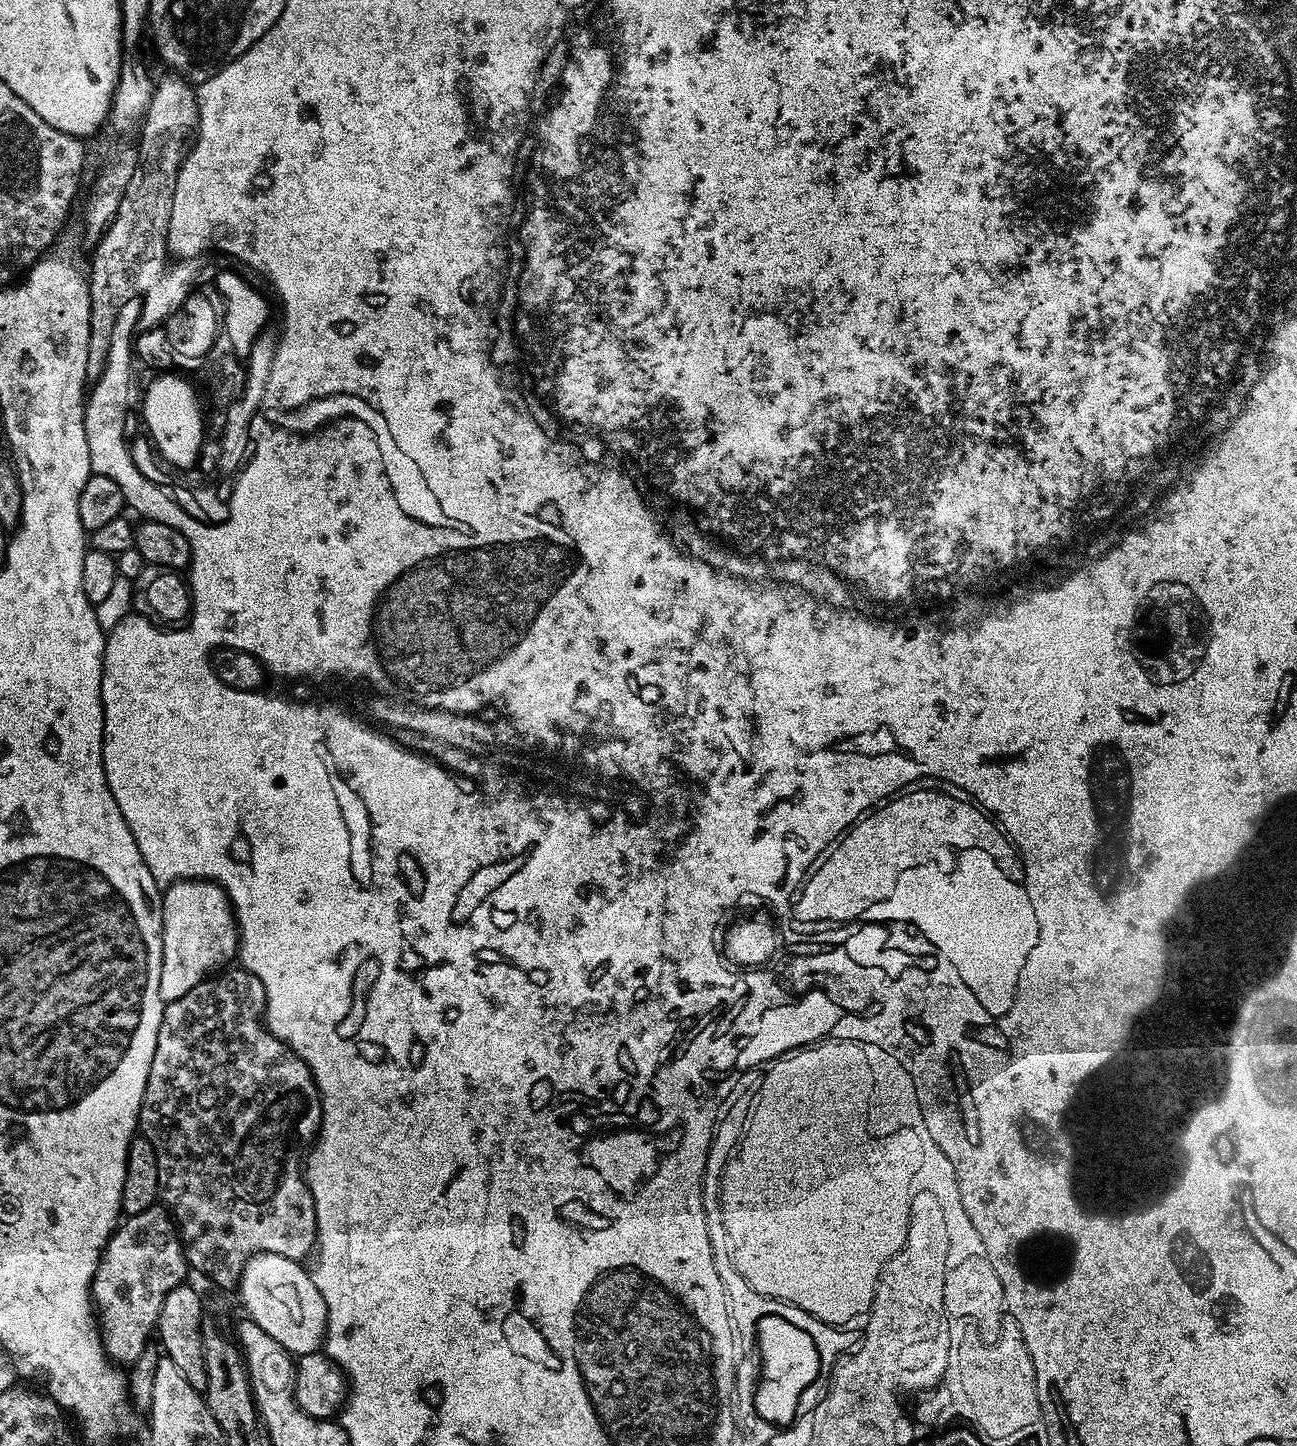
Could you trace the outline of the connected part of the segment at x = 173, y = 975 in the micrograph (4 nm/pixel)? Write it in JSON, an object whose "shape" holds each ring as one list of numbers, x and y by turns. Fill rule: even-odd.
{"shape":[[178,880,163,889,162,899,162,978,158,978,158,994,162,994,164,1003,169,1004,182,998,182,994,190,994,190,990,209,979,210,974,231,965,237,959,240,929,236,926,236,913,232,910,227,894,211,880]]}

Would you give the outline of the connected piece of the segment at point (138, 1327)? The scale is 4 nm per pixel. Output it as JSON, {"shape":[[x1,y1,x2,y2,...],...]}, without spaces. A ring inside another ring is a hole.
{"shape":[[147,1208,142,1214,127,1217,117,1227,92,1280,92,1303,98,1317,100,1340,109,1360,120,1366,134,1364,157,1331,166,1294,185,1283,188,1276,190,1269,180,1230,167,1208]]}

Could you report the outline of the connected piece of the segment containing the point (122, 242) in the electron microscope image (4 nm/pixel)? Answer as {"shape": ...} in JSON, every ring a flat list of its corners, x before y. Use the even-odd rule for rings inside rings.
{"shape":[[164,74,161,80,155,81,148,113,144,116,142,123,139,125,140,146,138,145,138,155,136,157,136,165,134,166,134,174,131,175,130,184,126,186,126,192,122,196,122,202,118,205,118,212,114,214,113,222,105,230,104,235,99,238,95,245,96,253,92,256,92,268,90,264,90,273,88,275,88,289,90,290,90,355,86,358,86,378,89,385,95,385,102,378,102,370,106,370,106,358,110,358,110,346,114,342,114,326,118,322,118,314,122,314,122,306,126,306,126,302,130,302,130,298,134,298,134,294,138,294,144,287,153,283,158,277,161,264,164,264,164,256,168,252,168,227,170,226,170,214,172,213,172,203,174,202,174,186,178,182,178,170,182,170,182,162,186,159,189,151,194,143,194,137,197,135,200,127,200,115,198,114,198,104,196,102,196,88,184,77,175,74]]}

